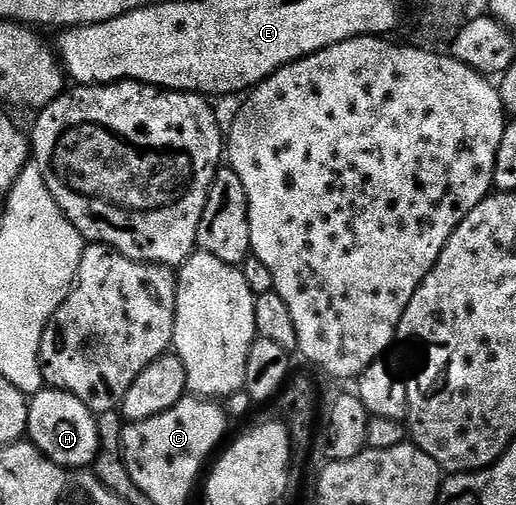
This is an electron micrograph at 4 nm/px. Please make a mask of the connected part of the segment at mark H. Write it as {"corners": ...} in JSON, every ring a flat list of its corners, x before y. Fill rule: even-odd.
{"corners":[[52,387,37,392,29,401,29,405,30,413,26,427,29,443,38,447,47,460,56,462,61,468,89,469,99,449,95,413,91,412,88,406,84,406,80,398]]}

